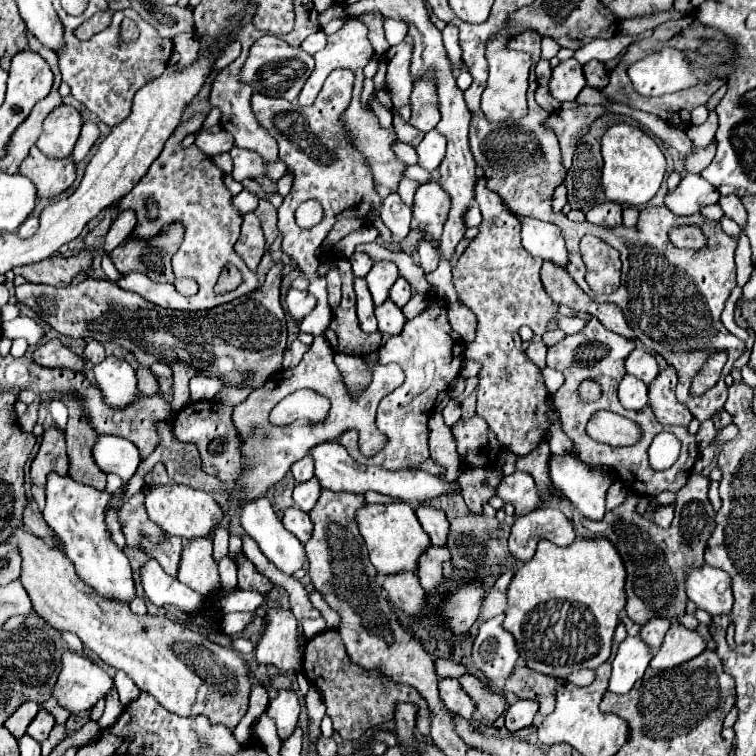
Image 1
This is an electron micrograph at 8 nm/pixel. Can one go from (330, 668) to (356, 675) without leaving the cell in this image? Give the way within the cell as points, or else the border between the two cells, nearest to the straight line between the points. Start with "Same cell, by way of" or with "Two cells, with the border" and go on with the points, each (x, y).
Same cell, by way of (343, 666)

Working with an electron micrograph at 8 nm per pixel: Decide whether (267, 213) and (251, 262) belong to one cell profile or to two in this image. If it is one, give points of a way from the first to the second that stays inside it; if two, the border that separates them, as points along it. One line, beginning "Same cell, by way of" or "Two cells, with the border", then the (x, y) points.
Two cells, with the border (254, 211), (261, 222), (261, 228), (263, 230), (263, 234), (265, 236), (265, 240), (267, 243), (267, 250)

